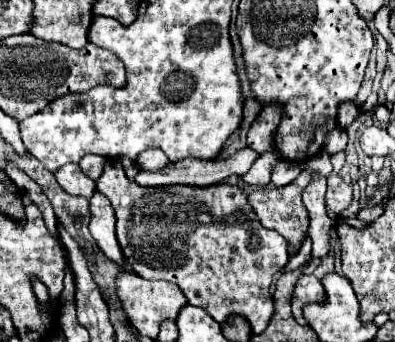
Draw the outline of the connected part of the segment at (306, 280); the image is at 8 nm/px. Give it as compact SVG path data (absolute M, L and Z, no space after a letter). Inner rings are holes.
M301 274L299 276L299 282L295 284L295 290L293 290L293 298L291 298L291 308L293 308L293 316L299 324L307 324L305 318L303 318L303 312L301 308L309 302L321 302L325 296L323 292L323 286L319 282L319 278L315 278L313 274Z

